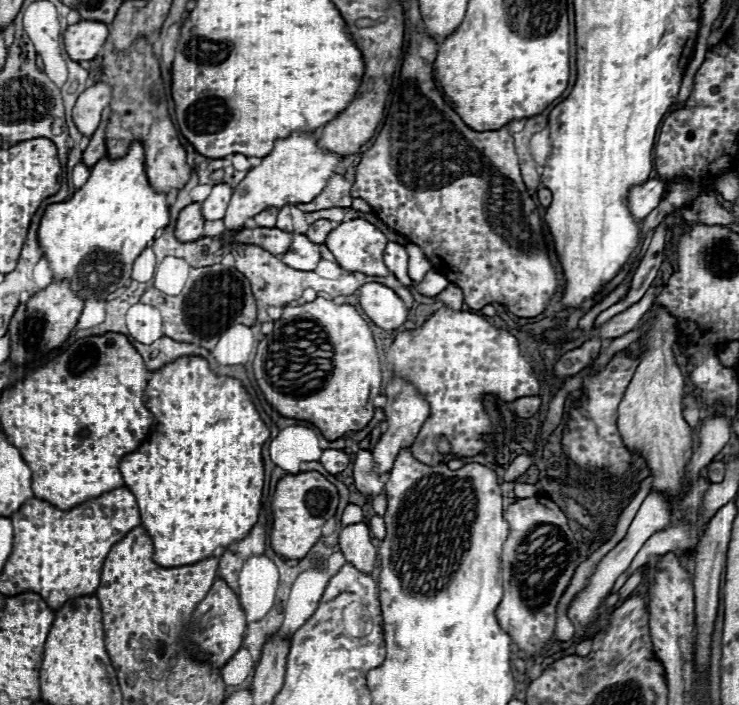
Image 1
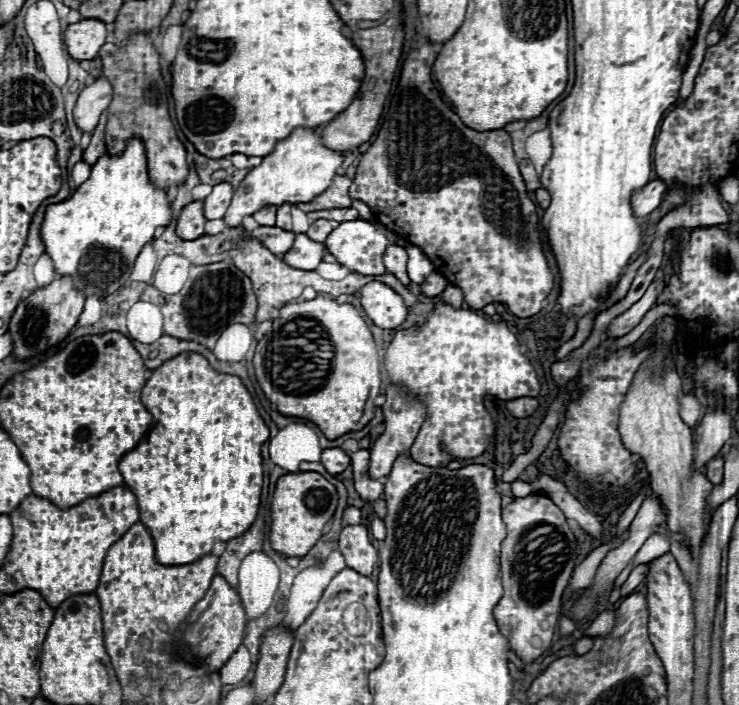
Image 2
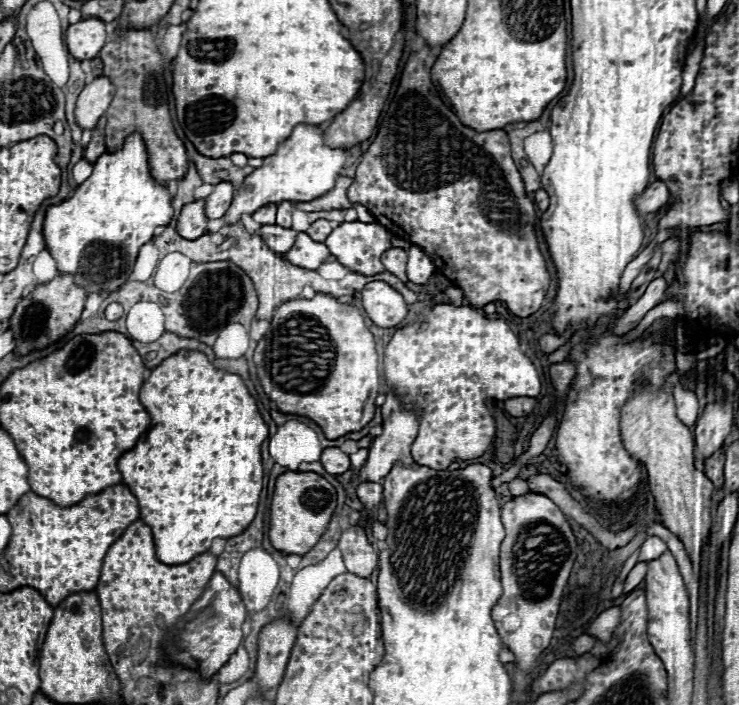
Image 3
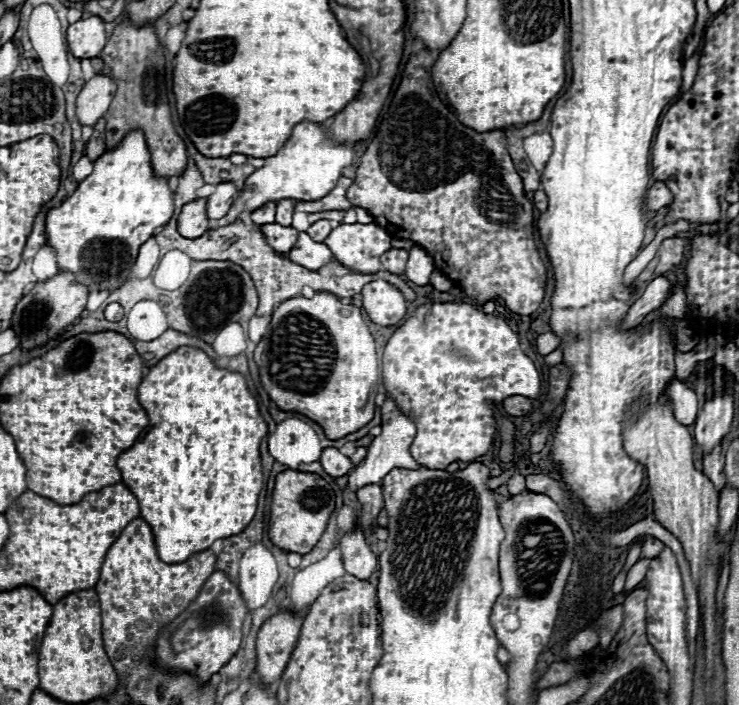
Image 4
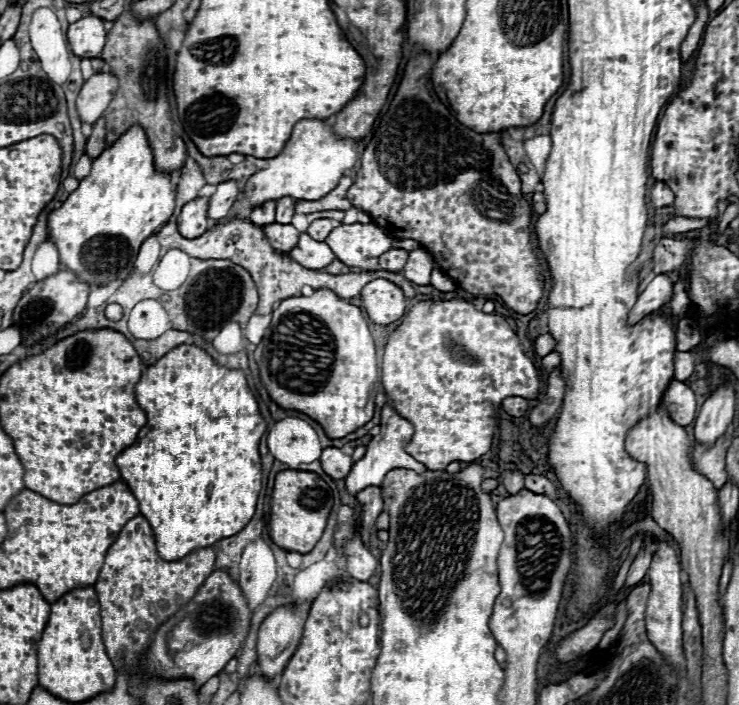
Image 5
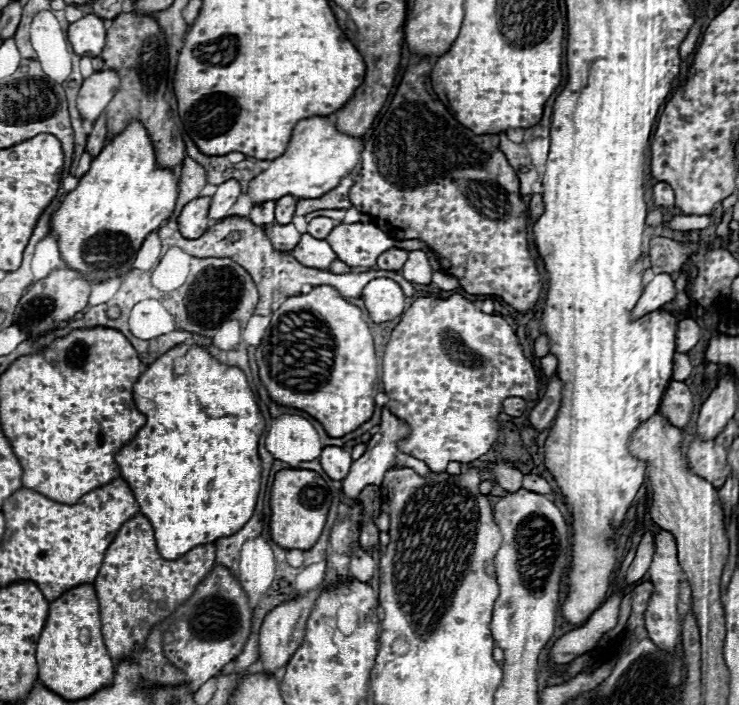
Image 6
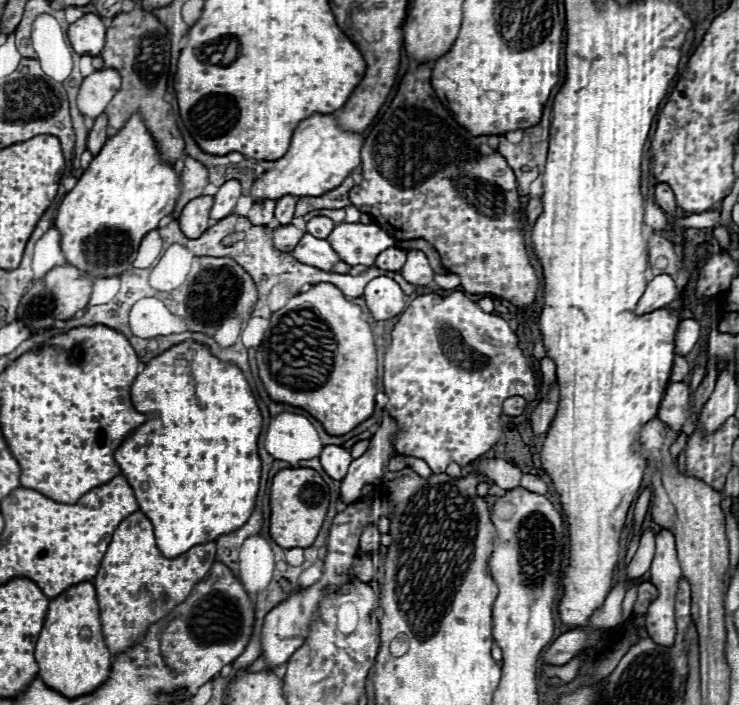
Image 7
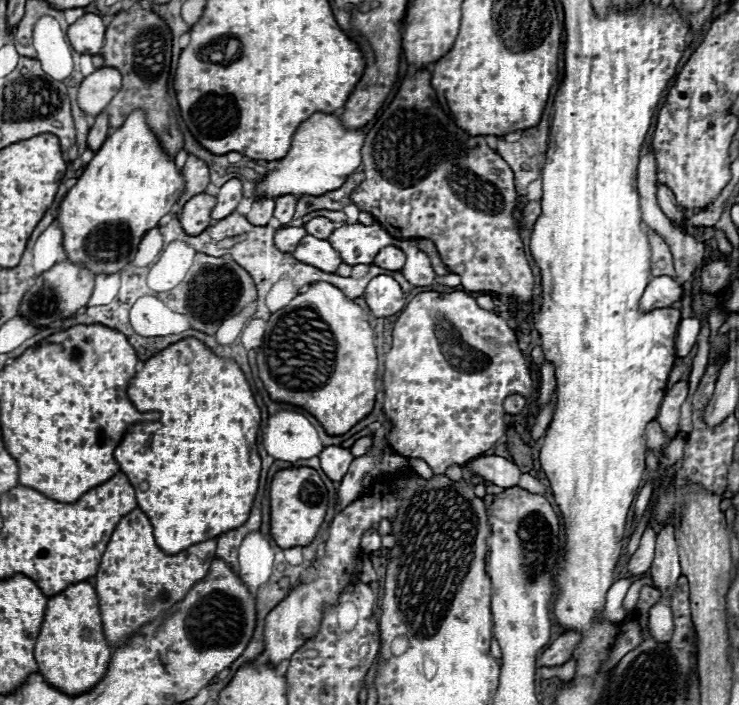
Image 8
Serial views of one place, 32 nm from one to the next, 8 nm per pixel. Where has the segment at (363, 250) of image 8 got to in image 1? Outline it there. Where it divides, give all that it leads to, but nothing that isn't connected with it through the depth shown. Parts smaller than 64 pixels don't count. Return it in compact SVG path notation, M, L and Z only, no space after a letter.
M356 218L356 220L348 220L348 222L342 222L338 224L326 238L324 242L330 252L334 254L336 262L340 264L340 268L348 270L348 272L362 272L366 276L394 276L386 266L384 266L384 260L382 260L382 252L388 244L386 236L374 226L370 224L368 220L364 218Z

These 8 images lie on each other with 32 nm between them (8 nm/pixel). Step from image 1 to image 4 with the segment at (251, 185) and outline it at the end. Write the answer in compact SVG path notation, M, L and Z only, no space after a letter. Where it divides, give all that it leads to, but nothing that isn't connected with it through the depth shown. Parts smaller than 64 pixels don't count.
M300 122L294 126L292 136L282 144L276 156L264 158L264 166L246 178L244 188L238 192L232 208L228 210L228 216L222 220L224 224L232 224L238 220L240 212L254 212L268 202L280 202L284 198L304 202L318 200L336 186L336 180L342 176L342 170L352 164L352 158L352 144L334 146L328 140L328 132L322 124Z

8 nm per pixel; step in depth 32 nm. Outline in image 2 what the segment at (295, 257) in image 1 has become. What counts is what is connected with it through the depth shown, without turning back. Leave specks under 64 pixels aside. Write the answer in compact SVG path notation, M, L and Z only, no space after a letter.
M296 234L292 248L282 256L286 264L298 270L316 270L324 258L324 244L312 242L306 234Z

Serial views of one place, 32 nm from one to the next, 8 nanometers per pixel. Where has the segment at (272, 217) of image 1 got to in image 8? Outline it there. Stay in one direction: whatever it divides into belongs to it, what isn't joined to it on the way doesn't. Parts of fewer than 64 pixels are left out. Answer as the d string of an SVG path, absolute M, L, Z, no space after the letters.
M256 200L246 218L254 226L266 226L270 222L272 214L274 214L274 200Z

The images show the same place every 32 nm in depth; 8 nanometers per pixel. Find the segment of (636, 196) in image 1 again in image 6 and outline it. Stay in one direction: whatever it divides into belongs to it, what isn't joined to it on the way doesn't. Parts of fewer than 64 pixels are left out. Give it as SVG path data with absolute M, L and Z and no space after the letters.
M656 182L652 190L652 200L656 208L672 208L674 206L674 192L664 182Z

